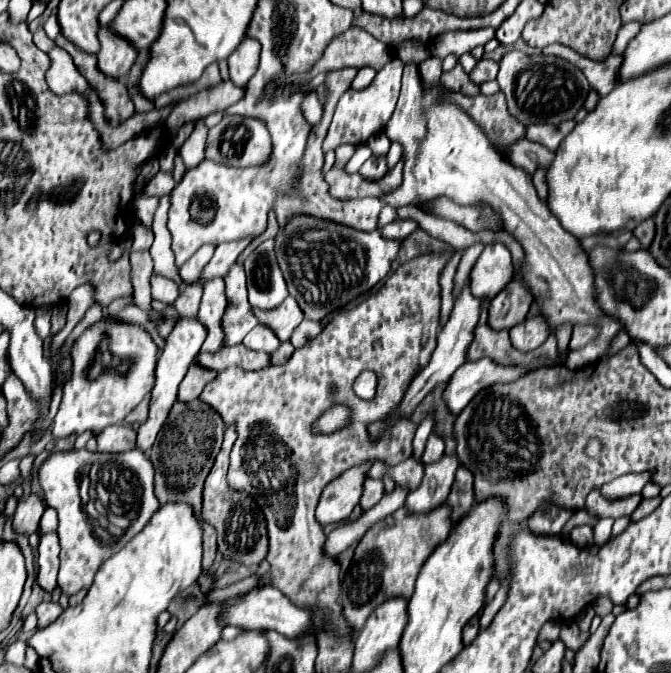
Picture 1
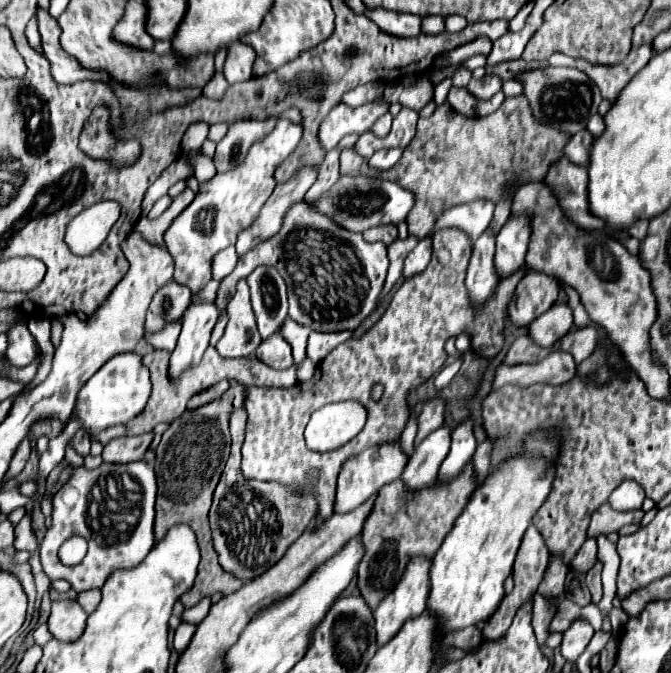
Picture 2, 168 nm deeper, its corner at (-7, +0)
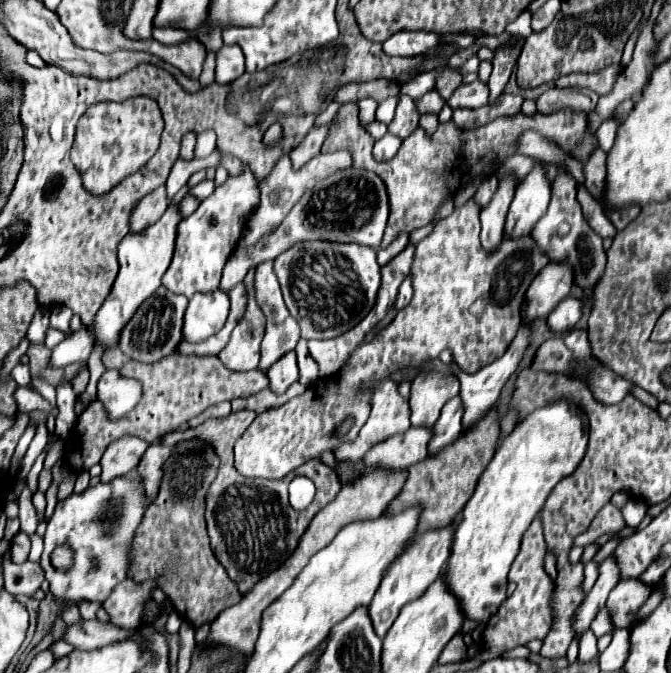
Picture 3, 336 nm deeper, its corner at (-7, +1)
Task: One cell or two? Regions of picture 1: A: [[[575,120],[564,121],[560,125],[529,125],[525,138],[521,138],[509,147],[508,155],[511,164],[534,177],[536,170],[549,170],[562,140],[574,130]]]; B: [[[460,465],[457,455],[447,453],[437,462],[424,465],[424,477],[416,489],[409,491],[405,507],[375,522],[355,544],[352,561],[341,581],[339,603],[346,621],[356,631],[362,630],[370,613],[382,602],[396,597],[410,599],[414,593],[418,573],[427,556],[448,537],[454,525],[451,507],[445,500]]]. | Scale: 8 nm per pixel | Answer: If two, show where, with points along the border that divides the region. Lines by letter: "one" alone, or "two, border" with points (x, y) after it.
A: two, border (524, 138), (539, 142), (554, 153)
B: two, border (444, 502), (421, 514), (404, 507)

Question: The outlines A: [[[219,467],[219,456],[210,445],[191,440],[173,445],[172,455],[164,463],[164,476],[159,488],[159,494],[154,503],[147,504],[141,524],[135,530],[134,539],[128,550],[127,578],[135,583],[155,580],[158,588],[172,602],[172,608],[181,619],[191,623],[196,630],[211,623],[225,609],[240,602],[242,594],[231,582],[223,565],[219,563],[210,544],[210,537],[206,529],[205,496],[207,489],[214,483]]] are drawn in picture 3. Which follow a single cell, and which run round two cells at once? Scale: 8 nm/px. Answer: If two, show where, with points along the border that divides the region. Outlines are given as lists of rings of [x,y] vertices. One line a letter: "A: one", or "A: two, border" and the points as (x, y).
A: one

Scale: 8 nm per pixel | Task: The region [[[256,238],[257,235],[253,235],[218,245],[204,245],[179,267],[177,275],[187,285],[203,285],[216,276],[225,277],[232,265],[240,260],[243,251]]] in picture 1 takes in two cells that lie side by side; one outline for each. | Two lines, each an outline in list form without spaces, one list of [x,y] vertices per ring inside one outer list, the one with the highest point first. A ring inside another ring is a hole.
[[[257,235],[244,237],[244,239],[232,240],[215,245],[215,253],[210,263],[204,267],[201,278],[197,284],[205,284],[212,278],[225,277],[229,269],[236,261],[240,260],[243,251],[257,238]]]
[[[204,245],[204,247],[200,247],[184,265],[179,267],[177,272],[179,279],[187,283],[187,285],[197,283],[199,278],[201,278],[204,267],[210,263],[213,253],[215,253],[215,245]]]

